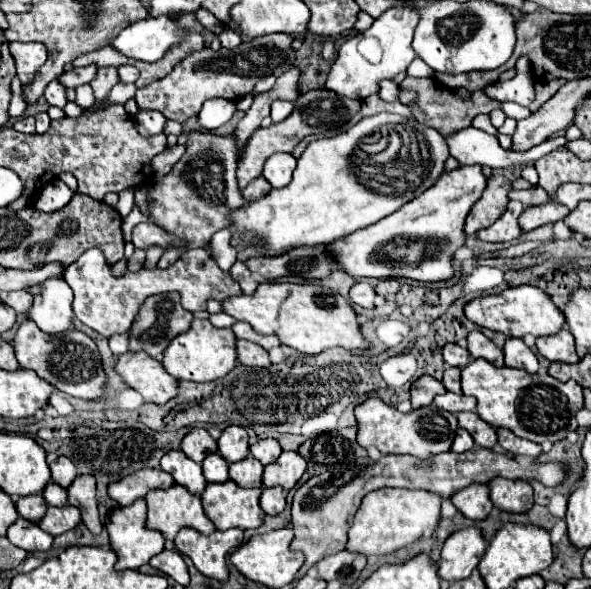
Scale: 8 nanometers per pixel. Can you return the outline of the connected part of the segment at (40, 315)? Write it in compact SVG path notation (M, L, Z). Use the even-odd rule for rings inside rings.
M61 276L47 278L39 284L41 292L33 296L29 318L47 334L59 334L71 328L73 294Z

